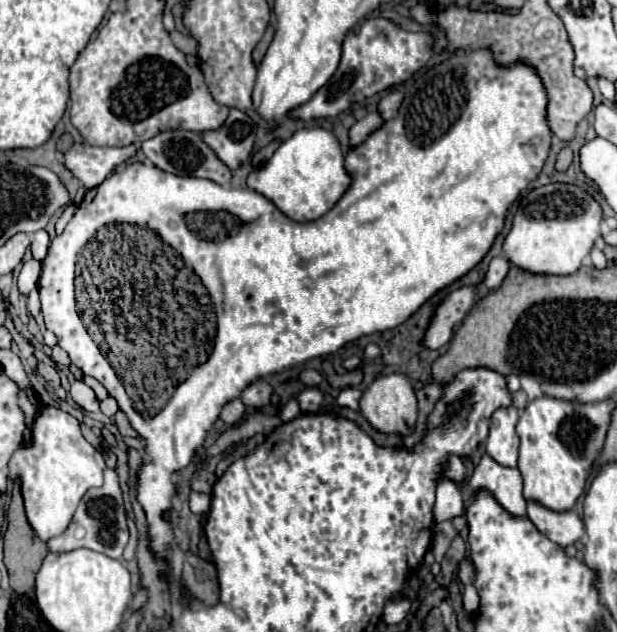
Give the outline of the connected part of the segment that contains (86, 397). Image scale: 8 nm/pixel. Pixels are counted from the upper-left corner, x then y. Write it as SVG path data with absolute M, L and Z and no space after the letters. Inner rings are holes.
M75 381L71 385L69 395L73 397L73 401L83 409L83 411L99 411L99 401L93 393L91 387L87 387L83 381Z

